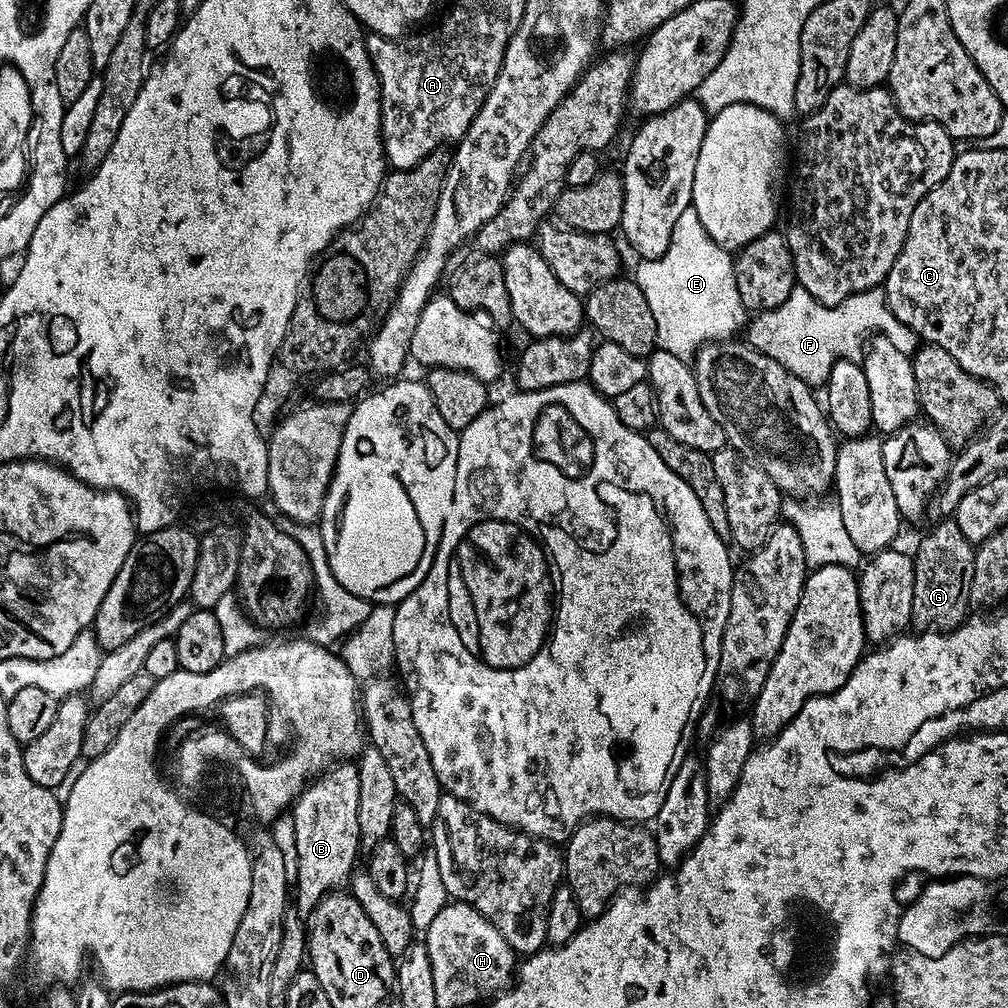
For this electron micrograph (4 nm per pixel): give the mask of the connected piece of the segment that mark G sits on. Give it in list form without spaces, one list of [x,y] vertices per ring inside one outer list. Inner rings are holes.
[[[944,518],[925,534],[912,556],[914,606],[912,624],[920,630],[951,630],[963,624],[970,612],[970,582],[974,582],[976,548],[962,534],[955,519]]]

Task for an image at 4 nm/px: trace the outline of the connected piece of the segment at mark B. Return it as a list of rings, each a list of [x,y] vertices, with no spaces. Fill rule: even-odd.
[[[340,762],[319,773],[296,797],[290,808],[290,817],[294,822],[298,858],[294,907],[301,914],[310,914],[325,894],[343,889],[349,883],[357,867],[356,855],[362,852],[358,830],[358,770],[355,763]]]

